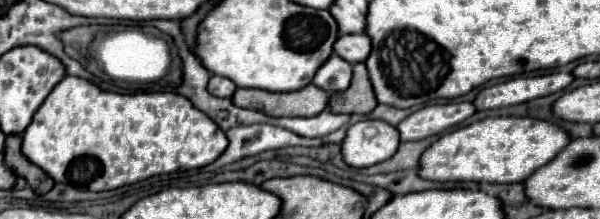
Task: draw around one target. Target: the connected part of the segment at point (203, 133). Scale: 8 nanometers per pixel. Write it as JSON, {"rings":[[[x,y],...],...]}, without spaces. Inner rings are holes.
{"rings":[[[66,75],[46,97],[34,113],[32,123],[24,131],[24,155],[44,169],[56,183],[86,185],[90,191],[116,189],[124,183],[136,183],[158,173],[172,173],[178,169],[200,169],[216,161],[228,139],[224,131],[206,115],[200,113],[186,97],[176,93],[138,93],[118,95],[102,91],[88,79]]]}

